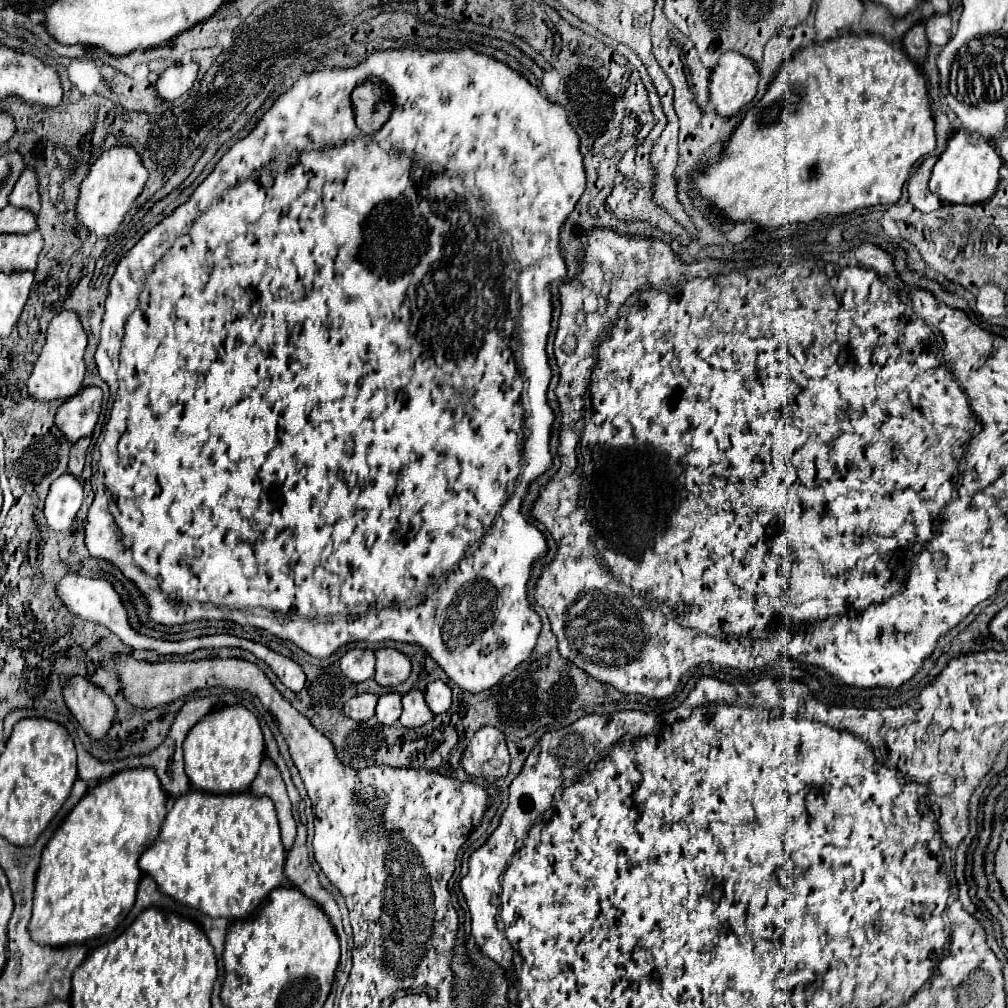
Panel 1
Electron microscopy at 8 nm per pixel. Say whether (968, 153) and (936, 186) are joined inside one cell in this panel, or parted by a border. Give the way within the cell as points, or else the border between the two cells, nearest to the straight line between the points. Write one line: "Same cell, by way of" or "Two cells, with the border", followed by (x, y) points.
Same cell, by way of (943, 176), (933, 181)

